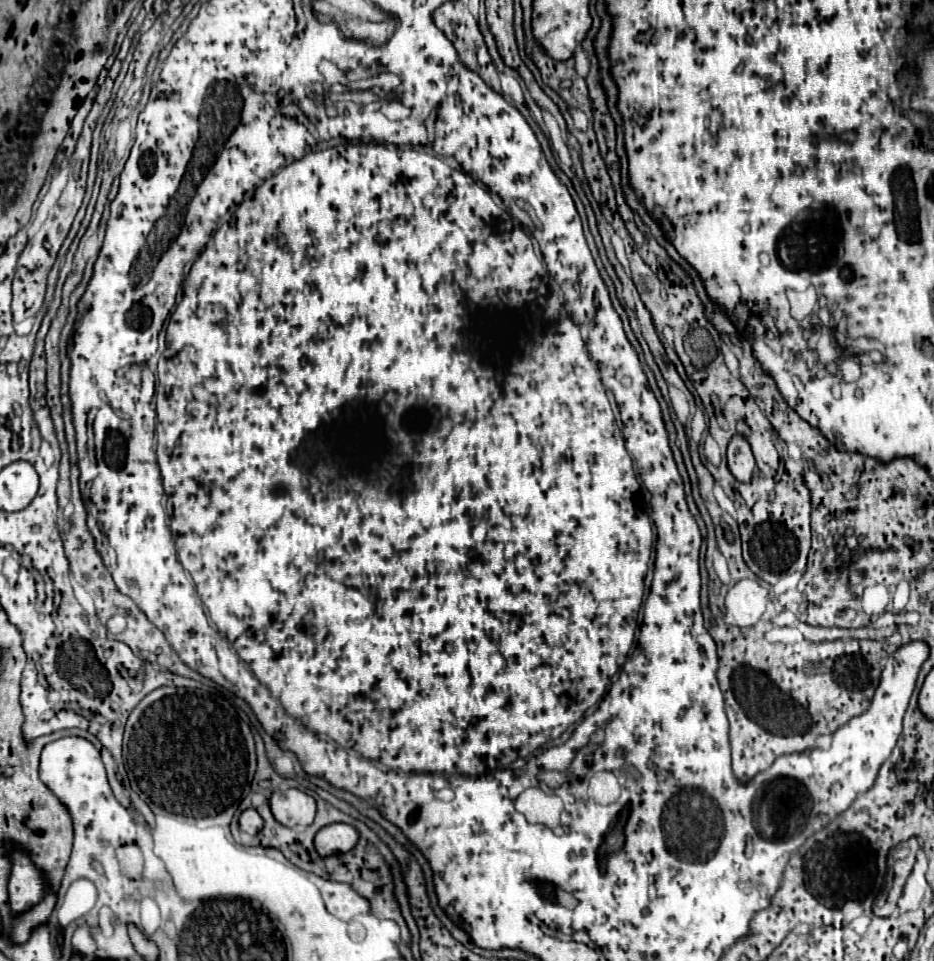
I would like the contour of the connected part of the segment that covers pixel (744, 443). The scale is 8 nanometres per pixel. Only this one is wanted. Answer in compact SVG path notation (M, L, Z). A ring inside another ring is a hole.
M735 435L729 441L727 463L729 463L729 471L735 475L735 479L739 479L743 483L747 483L751 479L755 459L753 459L753 451L751 451L749 441L743 435Z

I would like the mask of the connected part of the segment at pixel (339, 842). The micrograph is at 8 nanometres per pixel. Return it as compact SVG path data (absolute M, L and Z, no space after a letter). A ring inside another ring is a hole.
M331 823L315 835L315 849L321 857L347 853L359 841L359 831L347 823Z

